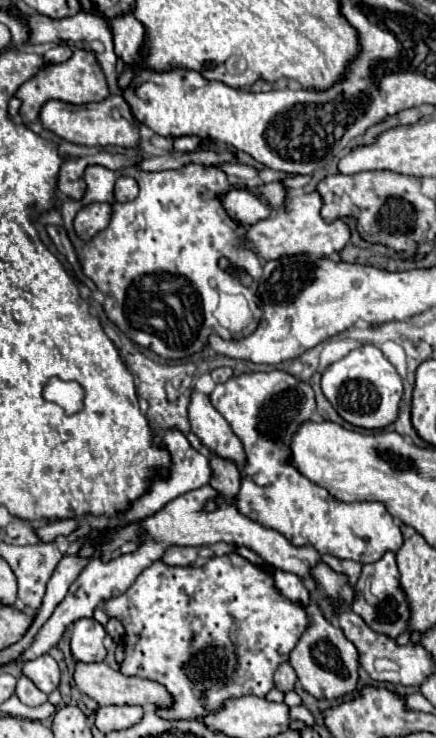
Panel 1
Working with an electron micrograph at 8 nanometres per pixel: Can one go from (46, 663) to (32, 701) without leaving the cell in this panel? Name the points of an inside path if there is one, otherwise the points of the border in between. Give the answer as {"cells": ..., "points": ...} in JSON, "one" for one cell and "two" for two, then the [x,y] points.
{"cells":"two","points":[[22,676],[28,677],[35,684],[35,687],[37,687],[37,689],[40,689],[43,693],[48,694]]}

